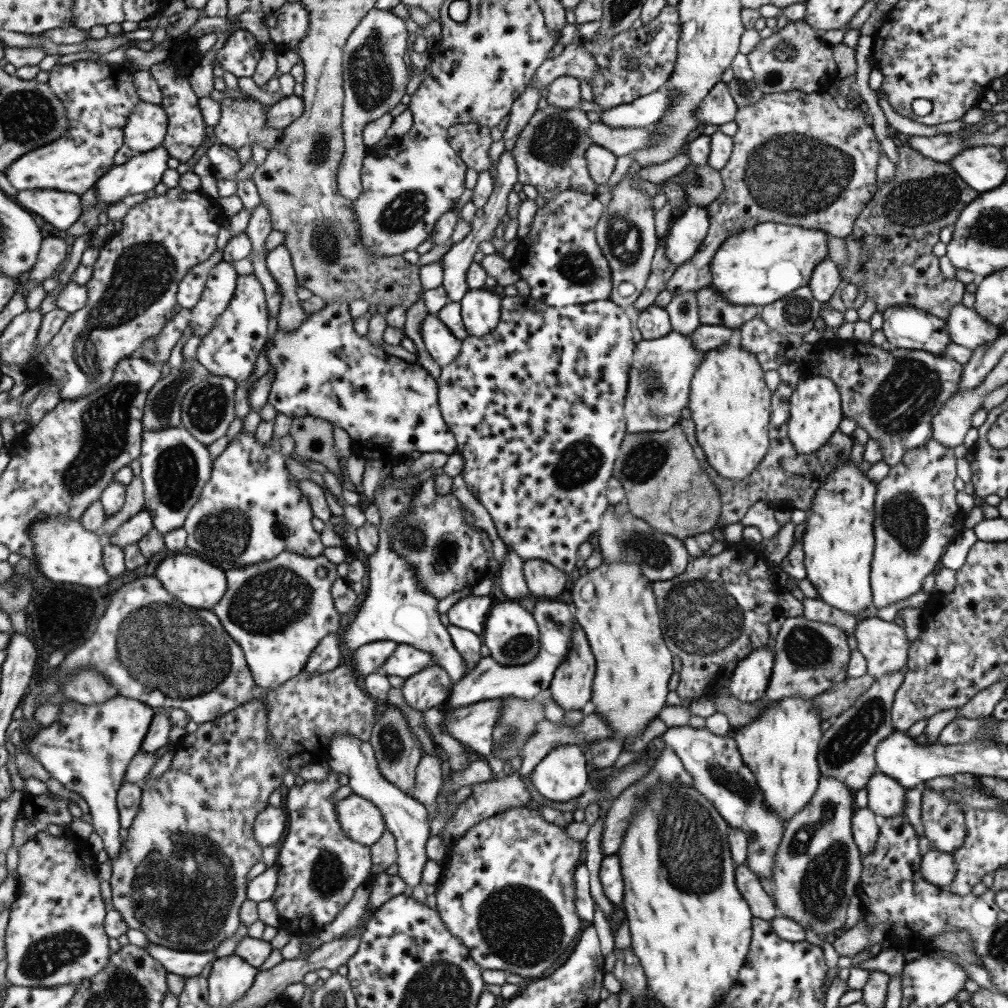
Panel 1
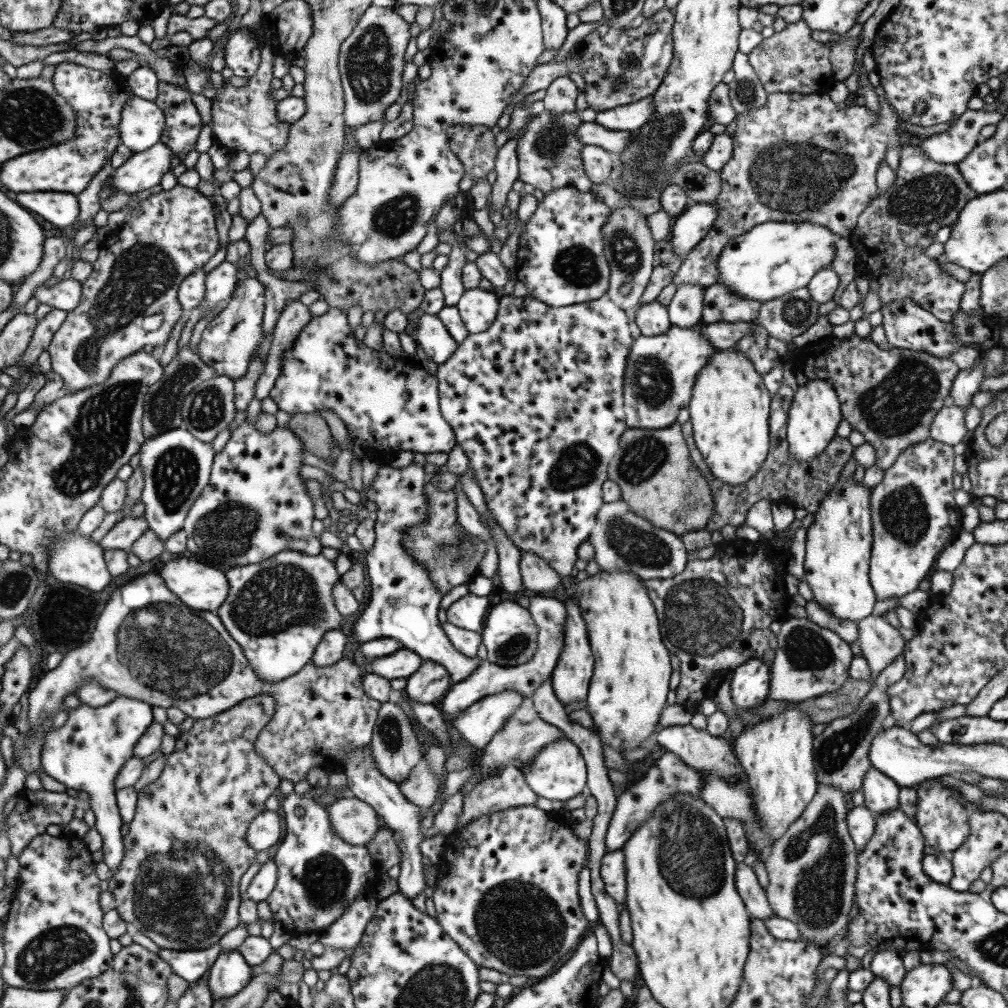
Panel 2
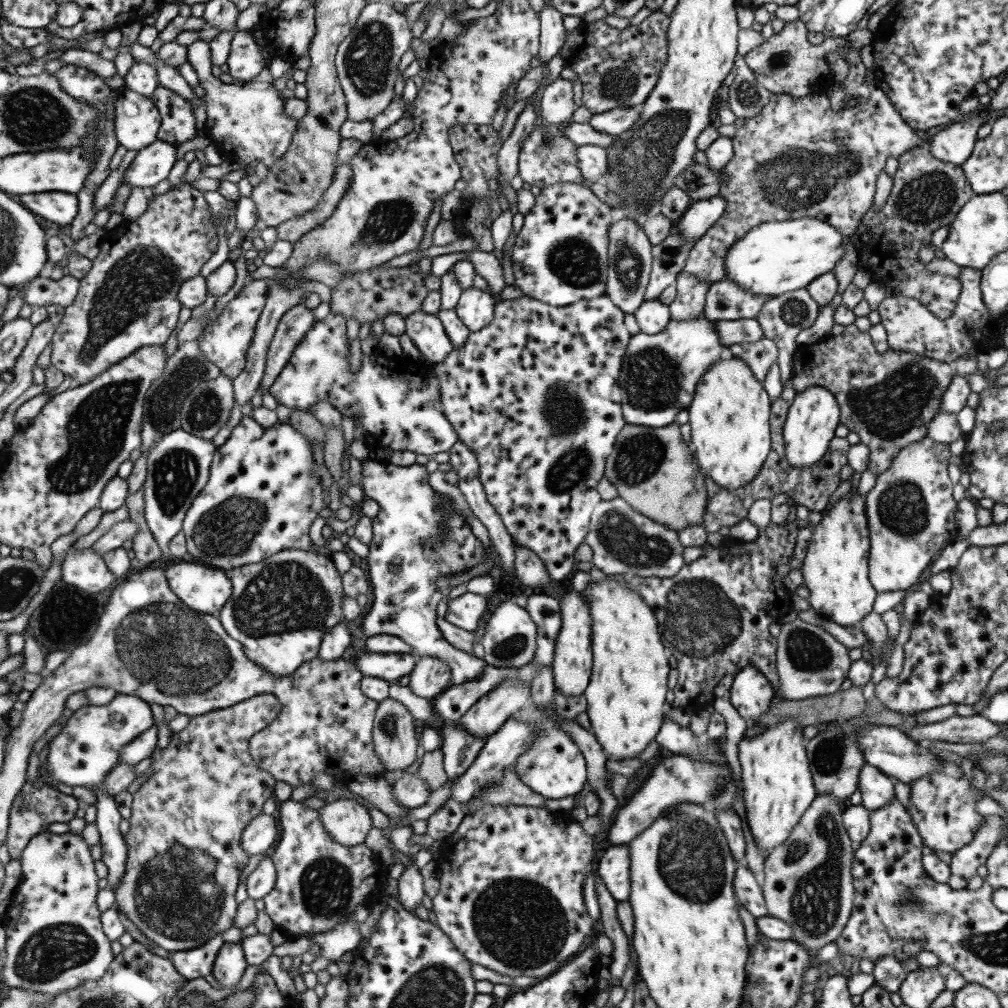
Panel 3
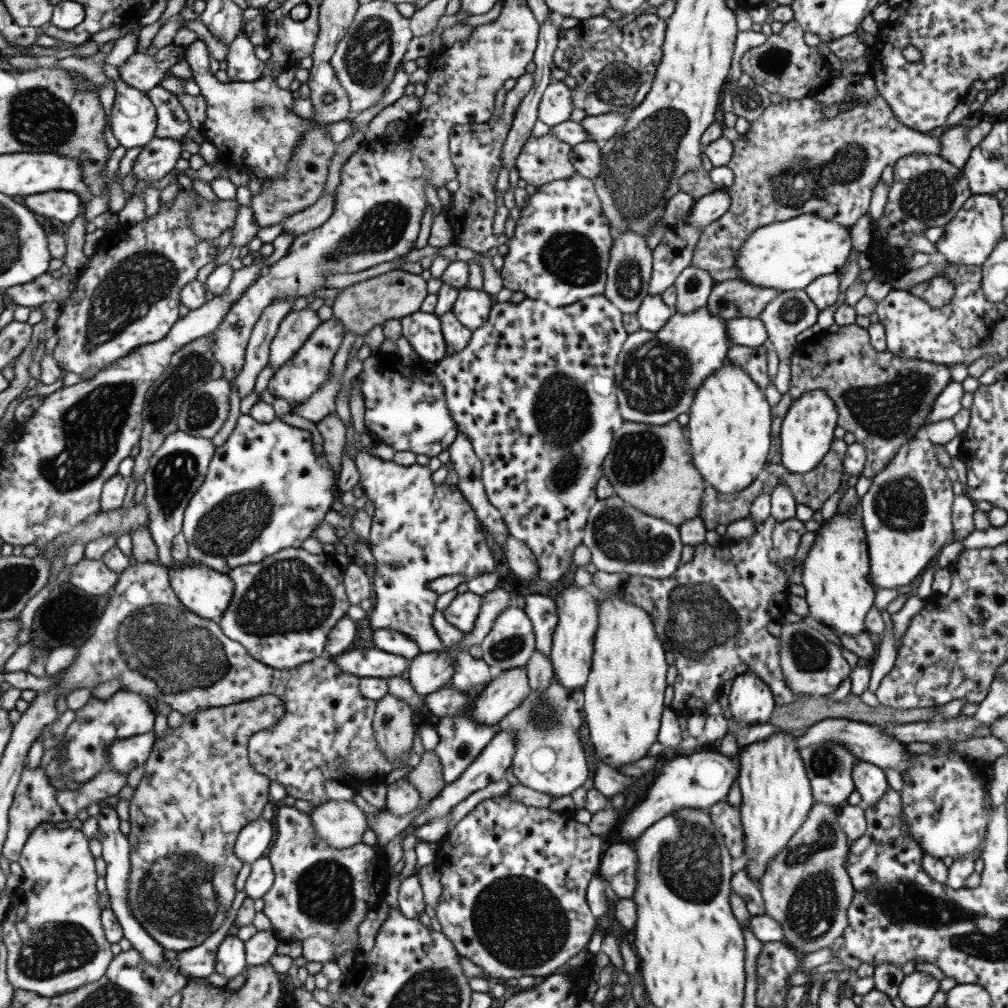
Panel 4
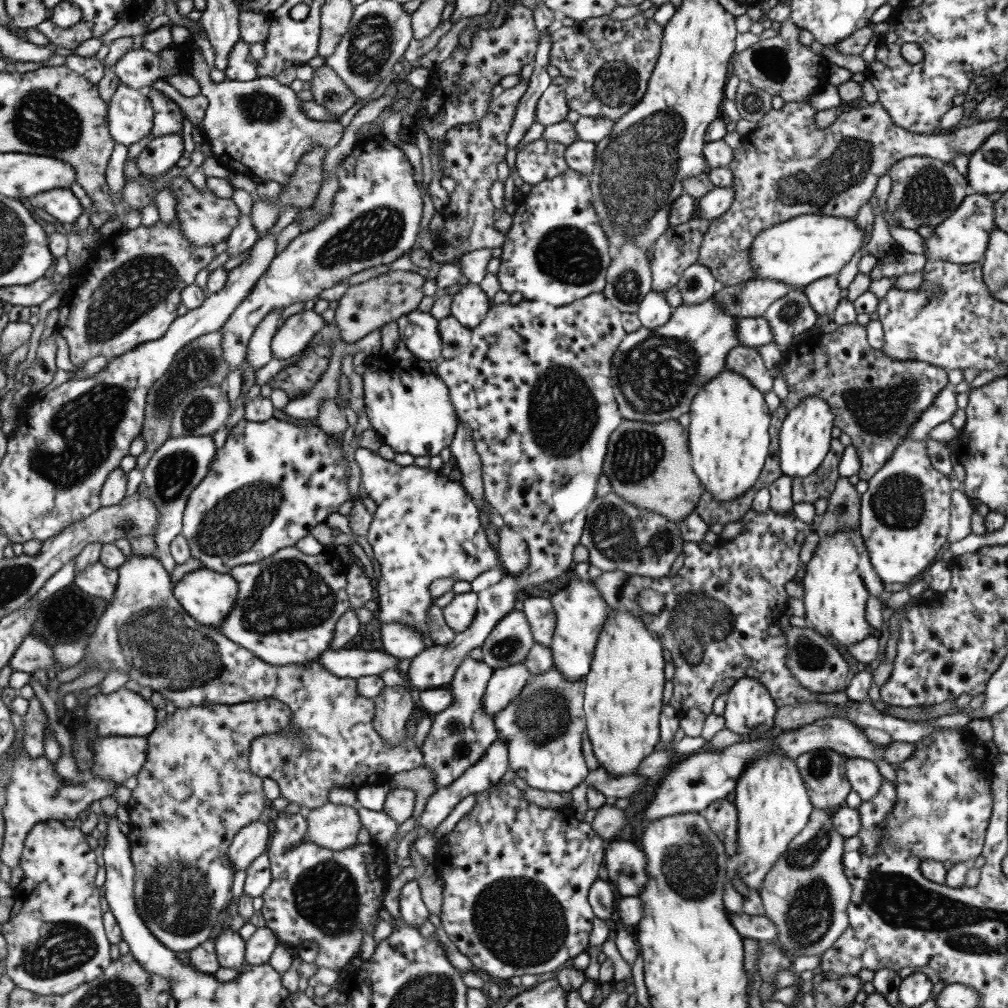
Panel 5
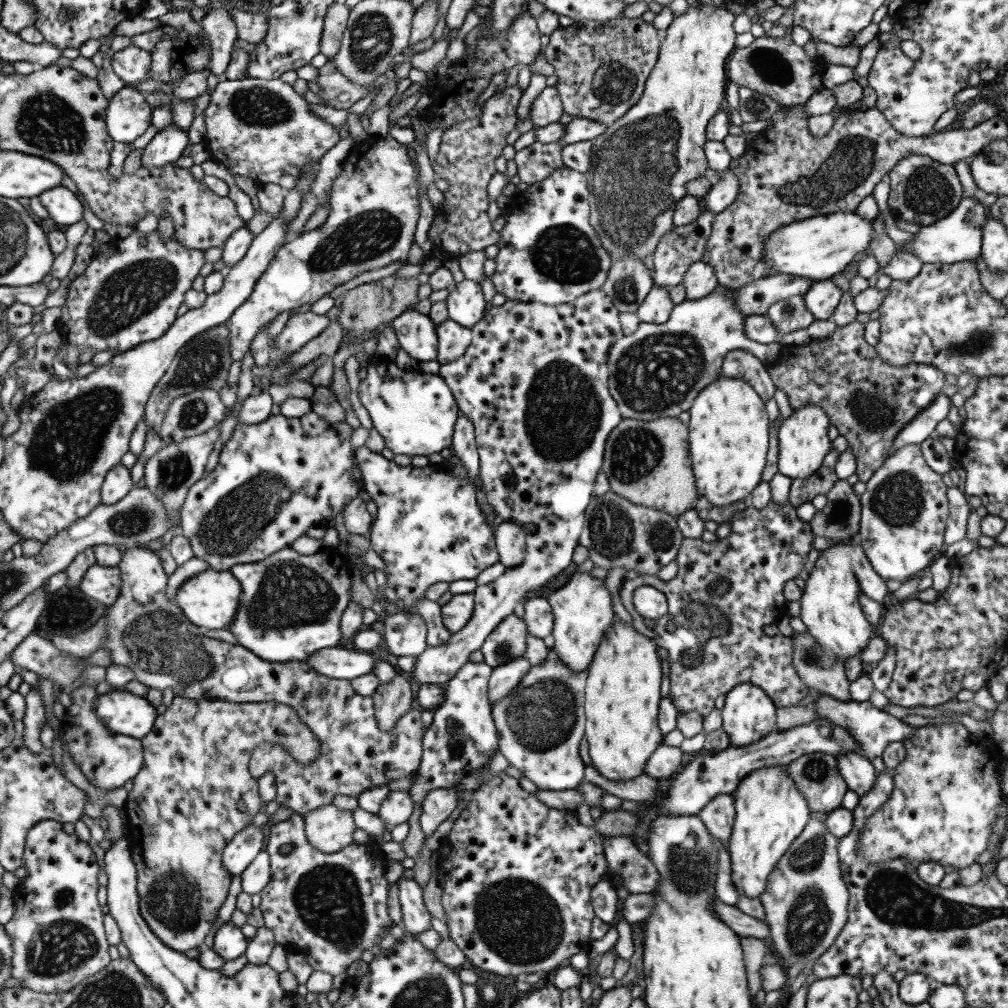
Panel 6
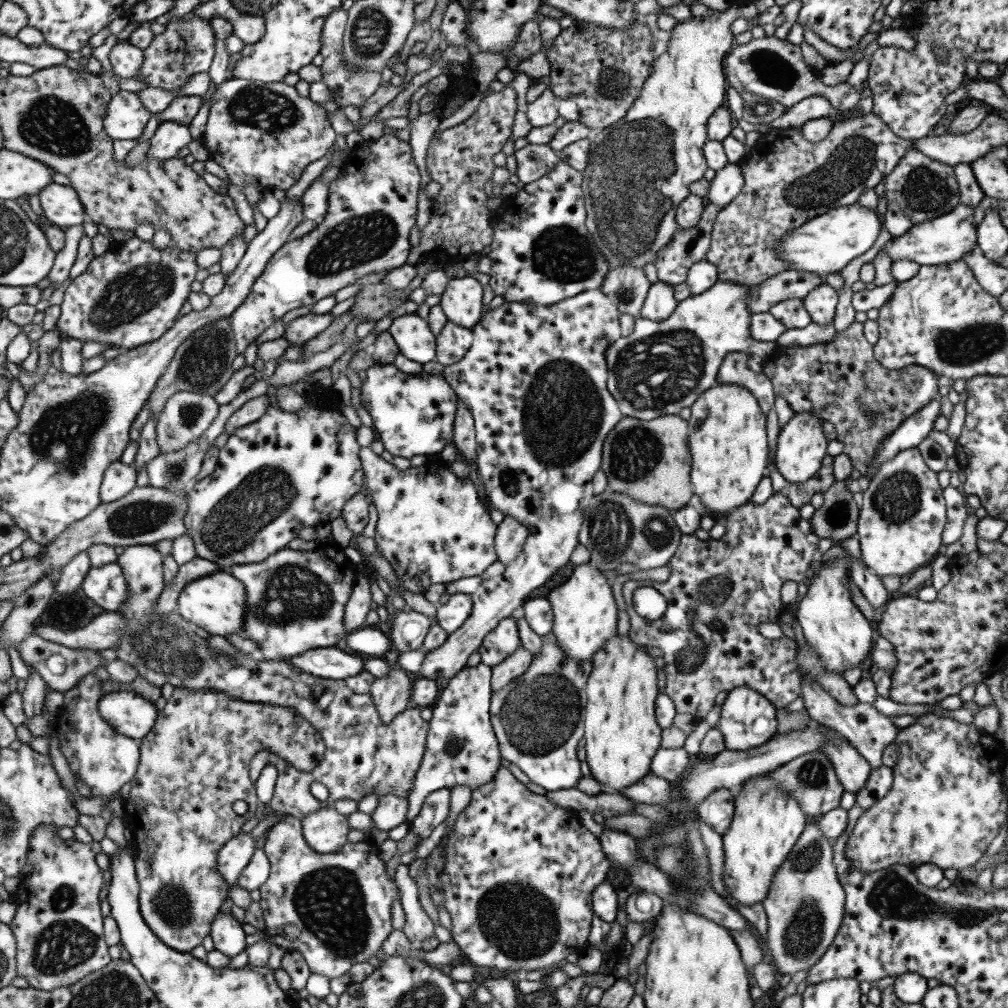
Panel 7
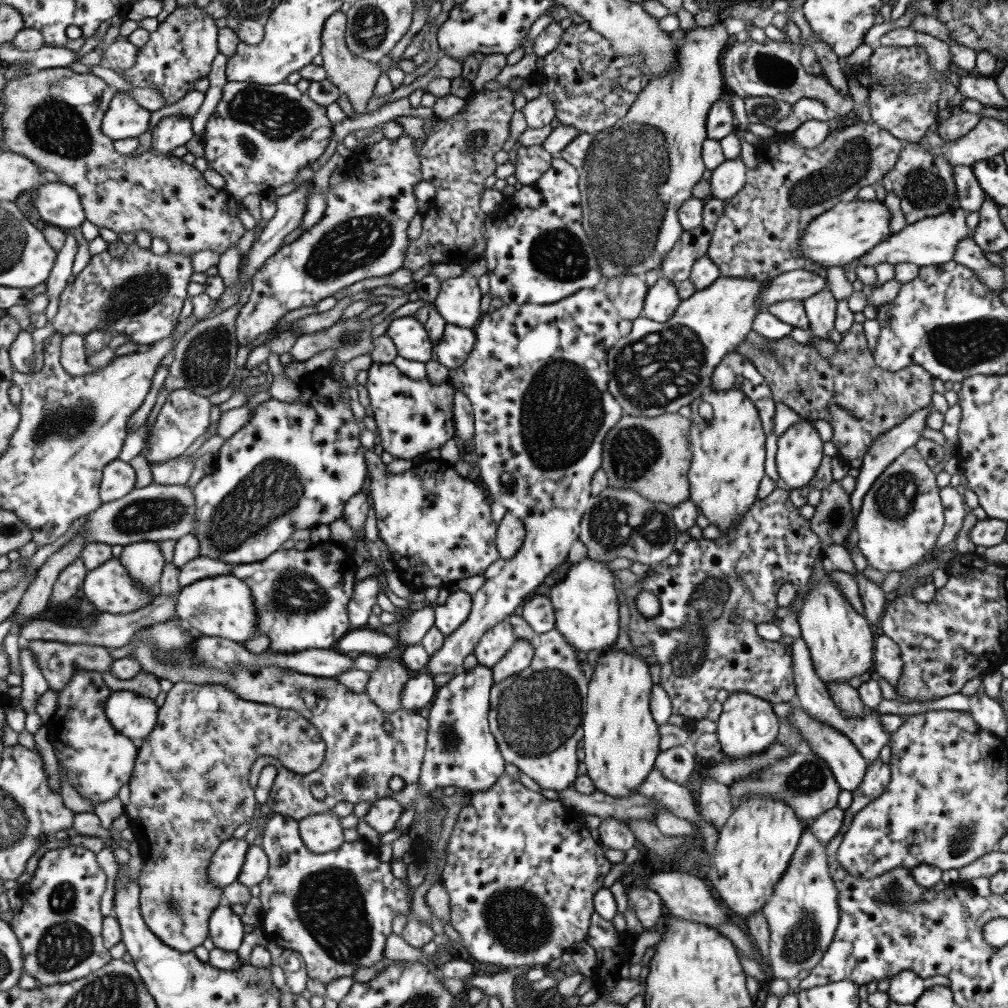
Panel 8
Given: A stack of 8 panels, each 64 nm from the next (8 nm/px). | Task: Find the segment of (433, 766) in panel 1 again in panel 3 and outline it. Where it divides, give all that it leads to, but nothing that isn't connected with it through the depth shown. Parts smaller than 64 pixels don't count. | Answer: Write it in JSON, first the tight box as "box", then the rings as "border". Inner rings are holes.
{"box":[391,771,432,810],"border":[[[415,771],[404,773],[401,778],[395,780],[391,784],[391,793],[399,805],[411,810],[417,806],[423,806],[432,792],[429,791],[427,783]]]}

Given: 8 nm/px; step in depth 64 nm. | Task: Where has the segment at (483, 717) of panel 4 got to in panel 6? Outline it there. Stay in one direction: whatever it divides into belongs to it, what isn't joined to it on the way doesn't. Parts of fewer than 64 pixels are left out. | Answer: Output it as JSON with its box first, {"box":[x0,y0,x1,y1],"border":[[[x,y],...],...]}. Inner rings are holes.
{"box":[487,656,530,706],"border":[[[524,656],[513,658],[501,666],[492,668],[487,685],[487,702],[489,705],[493,706],[503,696],[507,696],[507,692],[515,684],[519,684],[519,680],[525,676],[529,668],[530,664]]]}

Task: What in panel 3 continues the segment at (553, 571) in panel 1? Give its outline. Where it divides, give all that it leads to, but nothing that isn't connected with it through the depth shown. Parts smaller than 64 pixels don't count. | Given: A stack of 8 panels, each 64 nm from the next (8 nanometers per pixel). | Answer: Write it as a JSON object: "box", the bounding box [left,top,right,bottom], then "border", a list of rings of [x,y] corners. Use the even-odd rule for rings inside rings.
{"box":[513,542,552,592],"border":[[[513,542],[513,553],[515,553],[515,560],[513,560],[515,576],[521,585],[537,592],[552,582],[543,561],[534,552]]]}

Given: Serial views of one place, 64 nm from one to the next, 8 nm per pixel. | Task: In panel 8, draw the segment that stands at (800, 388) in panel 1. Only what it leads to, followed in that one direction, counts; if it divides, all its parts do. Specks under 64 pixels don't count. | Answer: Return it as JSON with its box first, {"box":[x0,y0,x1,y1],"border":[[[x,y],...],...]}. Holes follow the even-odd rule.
{"box":[774,419,823,489],"border":[[[799,419],[776,437],[774,464],[783,488],[802,489],[815,475],[823,458],[823,441],[808,419]]]}

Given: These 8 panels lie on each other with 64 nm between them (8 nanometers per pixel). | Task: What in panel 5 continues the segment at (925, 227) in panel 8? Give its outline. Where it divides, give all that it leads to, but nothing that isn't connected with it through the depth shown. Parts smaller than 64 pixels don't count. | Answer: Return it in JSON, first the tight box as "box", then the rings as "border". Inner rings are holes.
{"box":[923,191,996,264],"border":[[[969,191],[955,212],[943,222],[939,222],[928,238],[923,238],[923,243],[927,247],[926,253],[939,257],[941,261],[955,264],[980,263],[988,246],[989,234],[993,226],[996,226],[993,204],[994,202],[987,199],[986,195]]]}

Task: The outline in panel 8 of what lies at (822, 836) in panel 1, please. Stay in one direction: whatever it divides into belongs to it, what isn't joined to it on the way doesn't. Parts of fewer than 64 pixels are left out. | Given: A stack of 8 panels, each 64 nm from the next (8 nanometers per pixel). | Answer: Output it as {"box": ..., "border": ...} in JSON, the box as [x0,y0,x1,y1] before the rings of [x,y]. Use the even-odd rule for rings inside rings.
{"box":[761,827,837,979],"border":[[[805,827],[787,869],[773,885],[771,896],[761,907],[768,927],[768,953],[766,967],[772,979],[792,979],[801,970],[809,971],[817,965],[827,946],[832,942],[837,922],[837,889],[829,877],[825,845],[813,837]]]}

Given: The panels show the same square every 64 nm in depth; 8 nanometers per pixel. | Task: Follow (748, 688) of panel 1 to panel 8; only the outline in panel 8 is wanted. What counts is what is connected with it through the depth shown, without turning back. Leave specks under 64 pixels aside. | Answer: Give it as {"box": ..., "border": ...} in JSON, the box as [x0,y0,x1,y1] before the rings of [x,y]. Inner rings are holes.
{"box":[715,692,779,759],"border":[[[747,692],[728,693],[715,722],[720,756],[727,755],[729,759],[739,759],[765,752],[765,749],[776,740],[778,719],[779,717],[771,709],[770,702]]]}

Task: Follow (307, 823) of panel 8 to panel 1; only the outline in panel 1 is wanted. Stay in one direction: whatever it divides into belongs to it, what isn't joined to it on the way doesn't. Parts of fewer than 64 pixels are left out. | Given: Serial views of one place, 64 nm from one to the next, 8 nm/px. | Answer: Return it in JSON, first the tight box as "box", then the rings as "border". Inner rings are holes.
{"box":[335,793,386,846],"border":[[[351,793],[337,801],[335,813],[341,831],[353,842],[371,846],[386,830],[379,809],[359,795]]]}

